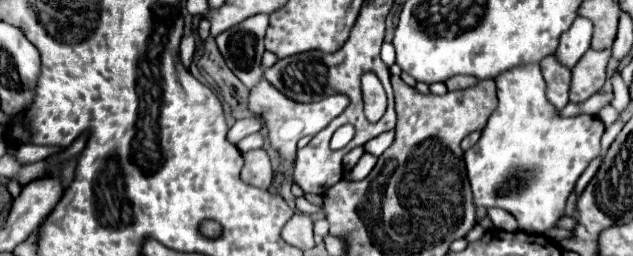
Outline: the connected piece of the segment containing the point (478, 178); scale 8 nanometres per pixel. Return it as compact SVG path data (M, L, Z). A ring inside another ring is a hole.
M528 64L520 68L512 68L496 78L496 88L500 96L500 104L496 112L490 116L486 128L476 146L464 152L466 172L474 194L476 216L478 220L484 216L484 210L490 206L502 208L510 212L516 220L520 230L528 234L546 232L556 224L556 220L564 214L566 200L576 186L576 180L586 170L586 166L600 156L600 138L604 134L604 124L600 118L590 114L580 114L574 118L560 116L552 104L546 100L546 82L540 74L538 64Z

